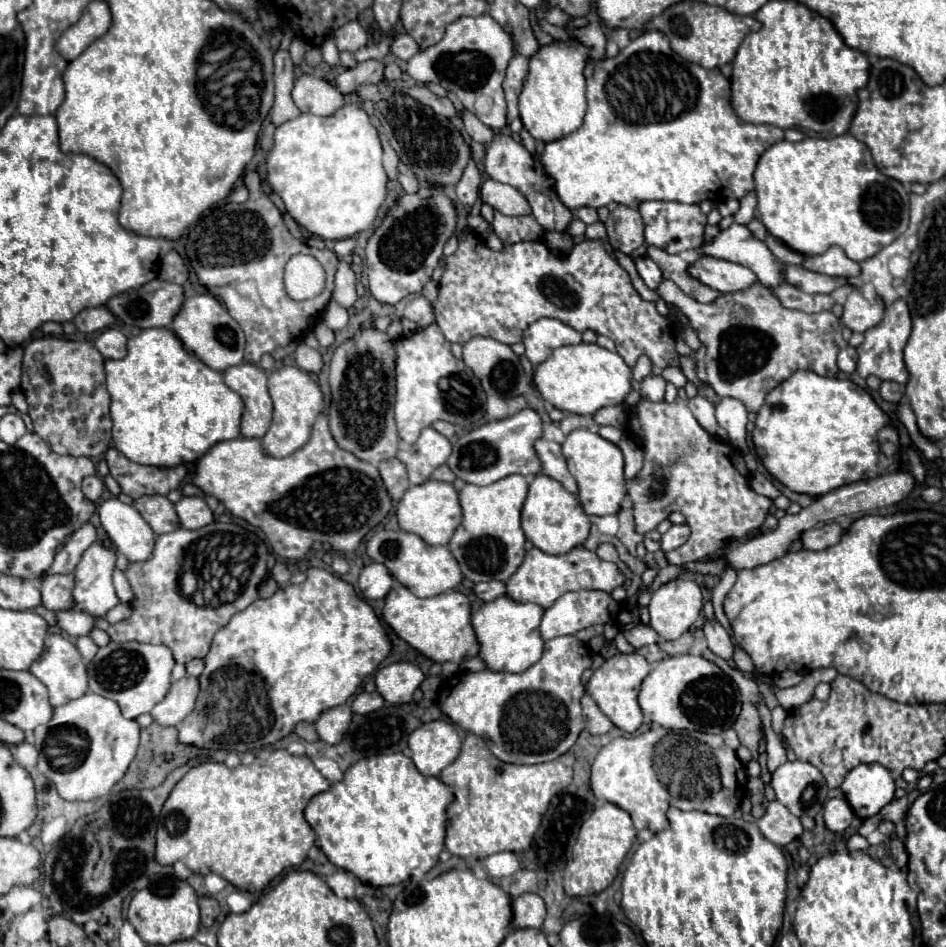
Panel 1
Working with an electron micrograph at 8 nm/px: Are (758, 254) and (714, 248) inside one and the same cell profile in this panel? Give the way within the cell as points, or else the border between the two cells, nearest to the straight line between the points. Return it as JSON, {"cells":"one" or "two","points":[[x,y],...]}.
{"cells":"one","points":[[736,248]]}

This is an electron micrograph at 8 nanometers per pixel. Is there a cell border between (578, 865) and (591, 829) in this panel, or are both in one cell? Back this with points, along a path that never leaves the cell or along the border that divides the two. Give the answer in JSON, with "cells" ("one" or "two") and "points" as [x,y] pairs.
{"cells":"one","points":[[586,847]]}

